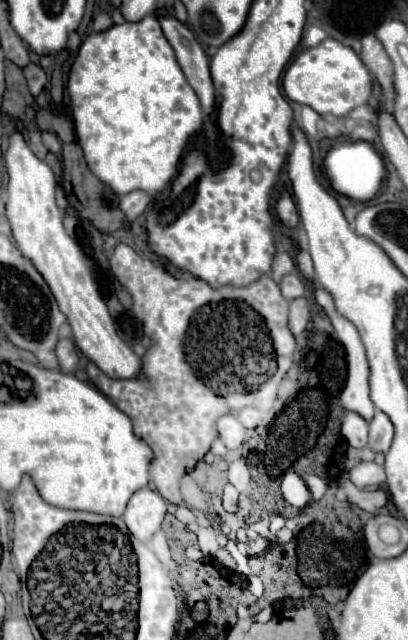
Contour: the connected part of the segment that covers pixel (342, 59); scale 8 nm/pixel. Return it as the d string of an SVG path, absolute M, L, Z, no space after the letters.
M324 39L320 45L296 55L284 75L284 91L288 99L308 105L320 115L344 117L352 109L366 105L372 95L372 75L356 55L356 51L336 39Z

